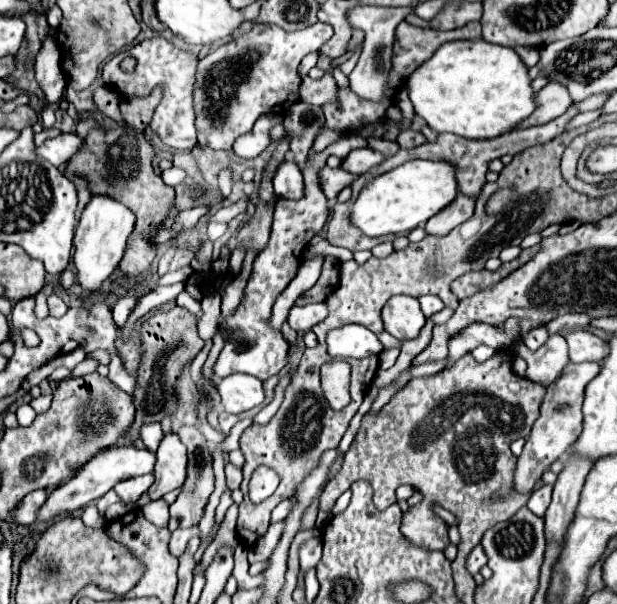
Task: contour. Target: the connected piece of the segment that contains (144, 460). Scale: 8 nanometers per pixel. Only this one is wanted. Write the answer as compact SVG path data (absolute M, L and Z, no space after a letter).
M118 445L118 447L108 447L108 449L100 451L96 457L92 457L92 461L82 465L72 479L64 481L60 487L50 491L46 503L36 511L36 523L46 523L62 513L72 513L76 509L86 507L88 503L92 503L92 501L100 499L104 493L108 493L116 483L138 477L138 475L152 473L154 463L156 463L154 453L150 453L148 449L136 449L134 445Z

